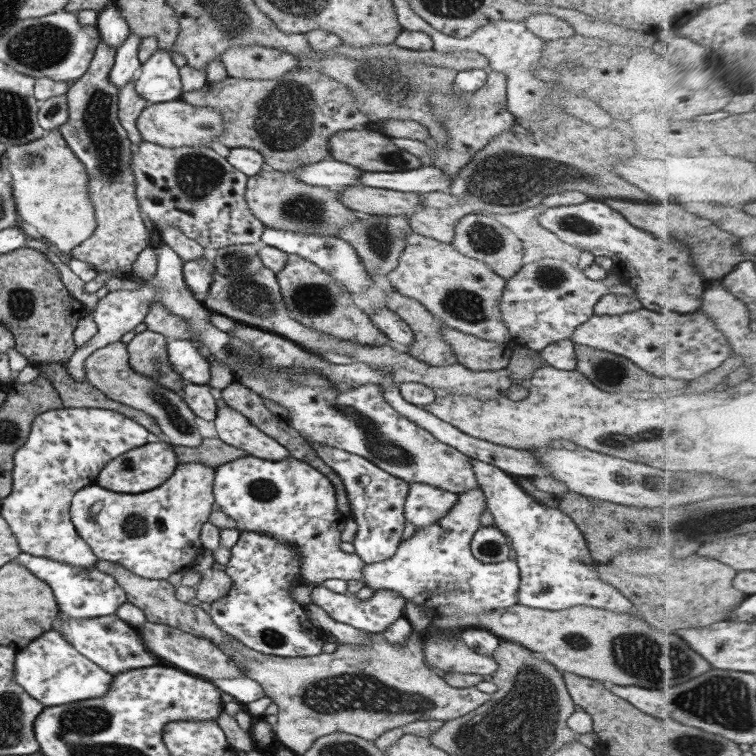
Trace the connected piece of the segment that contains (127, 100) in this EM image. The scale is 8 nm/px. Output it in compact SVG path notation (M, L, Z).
M133 79L118 91L117 118L124 128L131 144L130 150L135 152L136 146L142 141L141 135L135 126L139 113L149 104L133 88Z

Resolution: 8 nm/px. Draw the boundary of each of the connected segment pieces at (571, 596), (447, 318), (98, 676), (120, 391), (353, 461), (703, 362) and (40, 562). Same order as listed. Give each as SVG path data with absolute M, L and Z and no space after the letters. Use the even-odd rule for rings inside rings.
M469 458L469 463L471 463L478 488L485 494L486 508L489 509L493 517L494 526L510 539L513 552L516 554L516 564L520 576L517 603L541 610L565 610L565 608L579 605L591 606L635 616L635 607L627 601L627 598L613 586L599 579L596 569L597 562L589 555L589 551L585 548L585 539L569 515L563 514L557 507L542 505L521 489L514 476L499 470L496 466L473 460L473 458Z
M410 230L397 266L385 278L400 296L419 302L445 327L485 341L511 343L498 308L506 279L497 276L484 262L459 254L450 243L433 241Z
M55 625L24 648L14 652L12 680L43 708L102 698L109 690L113 678L113 675L105 673L78 654L75 648L62 638Z
M117 340L107 343L107 346L103 346L103 348L94 350L85 358L82 367L85 372L85 381L100 390L107 398L153 417L157 421L161 437L165 442L170 445L186 447L199 446L201 443L202 438L198 434L194 422L195 414L175 394L175 391L167 390L167 388L159 386L157 382L153 382L151 378L141 376L131 370L125 343Z
M310 444L315 454L333 469L341 479L349 502L350 517L357 525L356 535L352 541L355 554L365 564L375 564L391 558L401 541L405 518L403 503L408 493L408 484L401 478L387 474L366 458L357 454L349 454L339 448Z
M645 308L625 312L623 314L591 315L585 322L579 324L573 335L568 338L572 343L589 345L591 348L610 352L629 359L646 373L657 378L673 378L682 380L688 387L700 384L700 378L707 372L715 372L719 366L733 353L733 346L729 338L715 326L715 320L711 320L705 312L697 310L693 313L681 314L679 312L651 312Z
M19 553L12 560L25 570L29 570L35 578L43 580L52 590L53 598L56 600L58 612L65 618L93 618L113 614L117 607L126 602L125 594L116 580L109 574L100 570L85 569L81 566L71 566L65 562L55 562L51 558L33 556L31 554Z

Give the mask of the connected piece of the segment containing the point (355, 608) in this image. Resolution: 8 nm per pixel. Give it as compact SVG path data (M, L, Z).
M314 585L312 588L310 602L316 605L318 610L325 611L331 620L349 624L367 633L382 633L387 630L389 624L393 624L397 618L403 616L405 606L405 598L387 588L375 589L369 592L365 599L361 599L351 594L337 594L321 585Z

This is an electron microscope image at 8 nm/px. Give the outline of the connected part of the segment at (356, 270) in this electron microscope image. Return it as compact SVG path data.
M264 226L259 244L272 246L281 250L281 252L285 251L287 255L297 255L306 261L312 262L317 268L321 268L325 274L329 274L337 284L341 284L349 295L361 294L373 284L371 275L363 269L355 249L338 237L284 232L283 230Z

